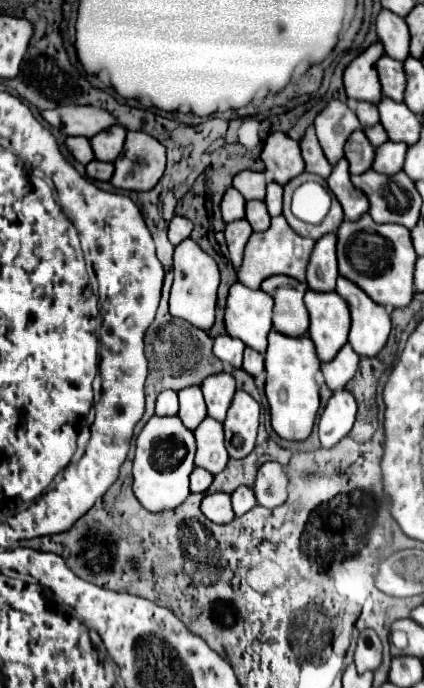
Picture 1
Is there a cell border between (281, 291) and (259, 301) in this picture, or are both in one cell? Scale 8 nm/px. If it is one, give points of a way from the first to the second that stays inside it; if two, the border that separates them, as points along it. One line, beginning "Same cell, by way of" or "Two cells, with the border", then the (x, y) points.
Two cells, with the border (260, 289), (262, 289), (264, 292), (267, 292), (268, 294), (271, 294), (272, 298), (274, 298), (275, 306), (273, 309), (272, 318), (273, 329)

